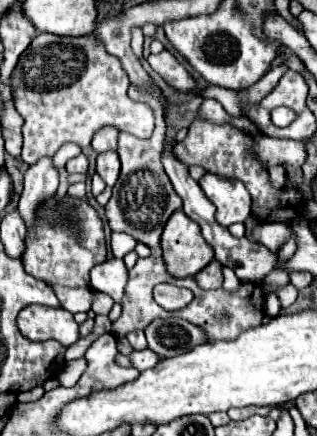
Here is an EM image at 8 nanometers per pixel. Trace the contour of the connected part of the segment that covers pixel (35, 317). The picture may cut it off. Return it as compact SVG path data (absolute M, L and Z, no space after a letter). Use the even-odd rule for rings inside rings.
M28 305L18 313L18 329L30 341L54 339L64 347L78 341L78 323L62 307Z

